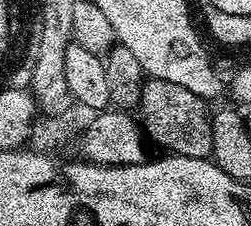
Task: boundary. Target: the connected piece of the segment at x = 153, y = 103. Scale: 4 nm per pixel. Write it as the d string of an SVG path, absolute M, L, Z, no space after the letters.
M146 78L139 96L139 119L146 138L161 145L162 150L193 160L208 159L212 153L212 129L208 102L183 85L164 78Z

